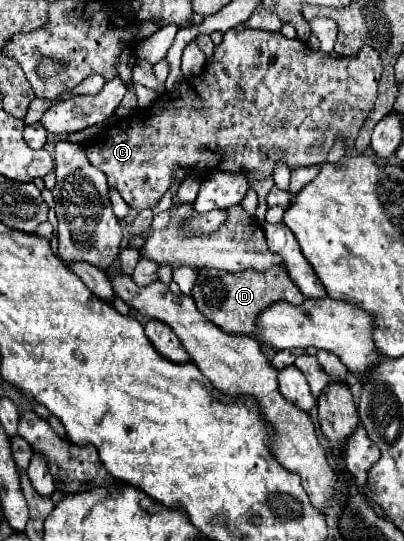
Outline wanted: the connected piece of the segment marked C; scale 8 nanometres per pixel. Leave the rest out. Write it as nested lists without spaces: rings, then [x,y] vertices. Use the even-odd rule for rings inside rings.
[[[236,25],[224,33],[222,43],[214,51],[212,65],[208,65],[200,77],[184,79],[180,87],[166,93],[162,101],[158,97],[148,109],[136,109],[102,135],[88,139],[84,149],[88,161],[106,173],[108,185],[116,187],[132,209],[142,211],[154,207],[172,181],[182,181],[208,167],[268,177],[272,175],[274,163],[282,157],[290,169],[326,161],[336,135],[344,135],[348,147],[354,145],[360,127],[374,107],[380,73],[382,61],[374,49],[360,49],[356,57],[332,57],[324,51],[310,49],[300,39]]]

